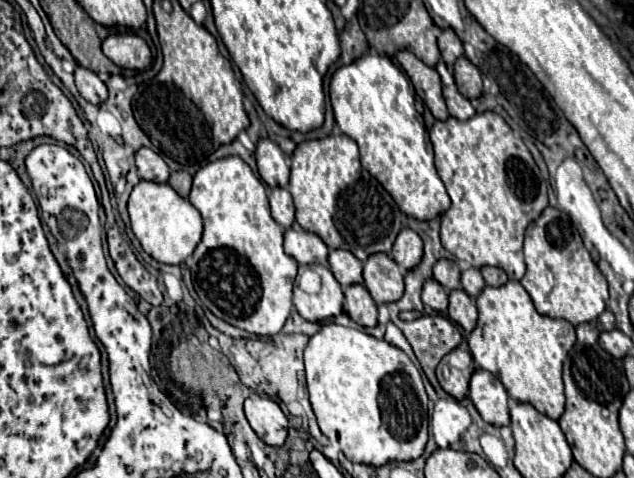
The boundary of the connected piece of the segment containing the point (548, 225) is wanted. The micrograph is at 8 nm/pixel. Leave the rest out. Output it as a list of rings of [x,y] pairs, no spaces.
[[[545,207],[545,211],[525,231],[525,263],[527,273],[521,285],[531,295],[535,309],[547,317],[561,317],[569,323],[595,321],[605,311],[609,291],[603,273],[597,269],[589,251],[585,249],[579,231],[573,227],[567,213]]]

